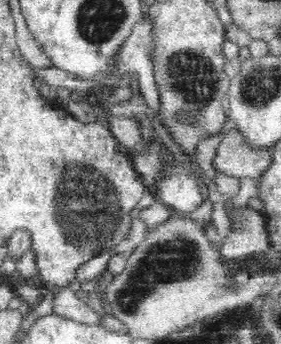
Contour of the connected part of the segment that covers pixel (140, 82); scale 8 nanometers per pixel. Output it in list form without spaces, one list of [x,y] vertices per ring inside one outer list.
[[[142,17],[133,28],[133,32],[121,46],[117,54],[117,77],[130,74],[135,78],[135,88],[142,92],[148,106],[155,112],[155,118],[164,128],[160,118],[159,97],[154,82],[153,67],[150,61],[150,43],[152,24],[150,18]]]

